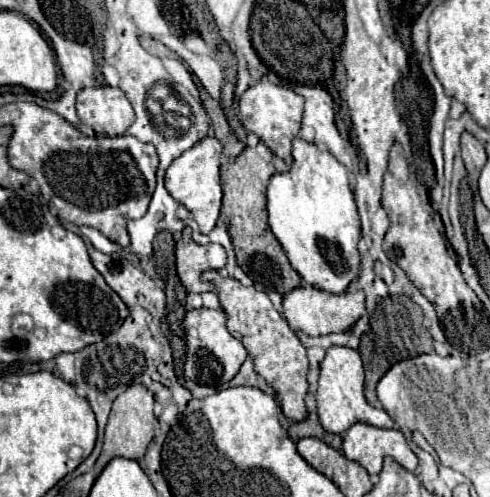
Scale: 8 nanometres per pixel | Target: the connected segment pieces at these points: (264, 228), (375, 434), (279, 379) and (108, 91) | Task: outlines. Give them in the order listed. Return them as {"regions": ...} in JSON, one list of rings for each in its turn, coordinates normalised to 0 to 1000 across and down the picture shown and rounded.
{"regions":[[[[527,286],[522,298],[502,298],[486,318],[473,318],[465,326],[453,326],[449,338],[449,358],[453,358],[453,427],[449,439],[465,451],[465,471],[473,479],[478,503],[482,503],[482,523],[486,535],[518,563],[518,575],[531,584],[567,584],[571,592],[584,592],[584,584],[596,584],[612,571],[612,551],[592,535],[571,487],[563,483],[563,475],[555,471],[551,455],[547,455],[547,431],[543,431],[543,374],[551,354],[563,346],[559,330],[559,310],[551,306],[551,298],[539,286]]],[[[727,849],[702,869],[698,881],[702,918],[735,930],[759,958],[780,946],[784,918],[800,918],[837,950],[845,950],[853,938],[853,918],[841,909],[816,865],[784,865],[747,849]]],[[[420,543],[412,551],[412,563],[429,563],[441,575],[441,592],[449,600],[449,616],[461,632],[461,656],[465,668],[486,680],[498,700],[518,716],[518,744],[543,761],[543,769],[567,789],[571,817],[584,841],[596,841],[604,849],[624,841],[624,753],[629,753],[629,716],[624,700],[616,696],[612,680],[592,664],[580,636],[559,620],[547,592],[522,584],[518,575],[494,575],[486,563],[449,551],[445,543]]],[[[171,177],[159,185],[155,221],[196,270],[245,274],[273,245],[273,221],[245,177]]]]}

